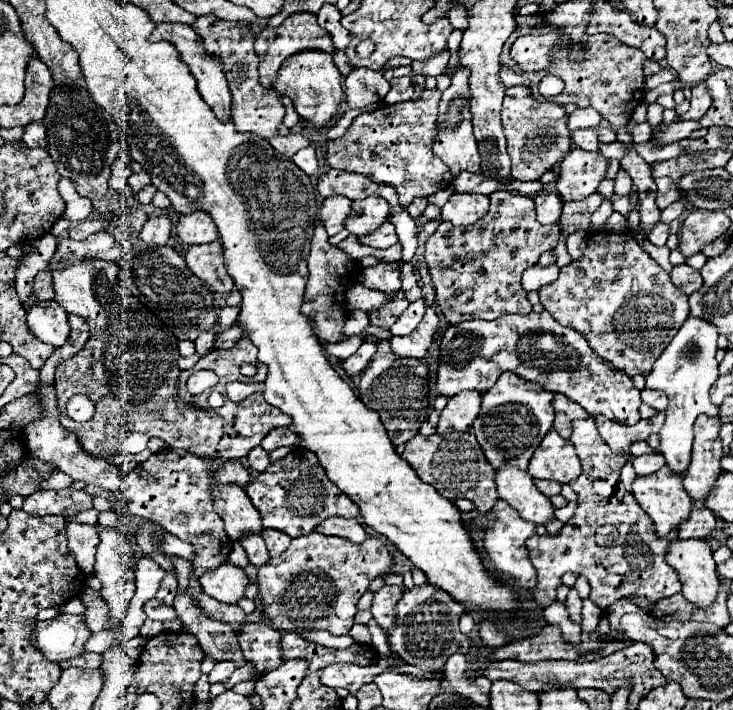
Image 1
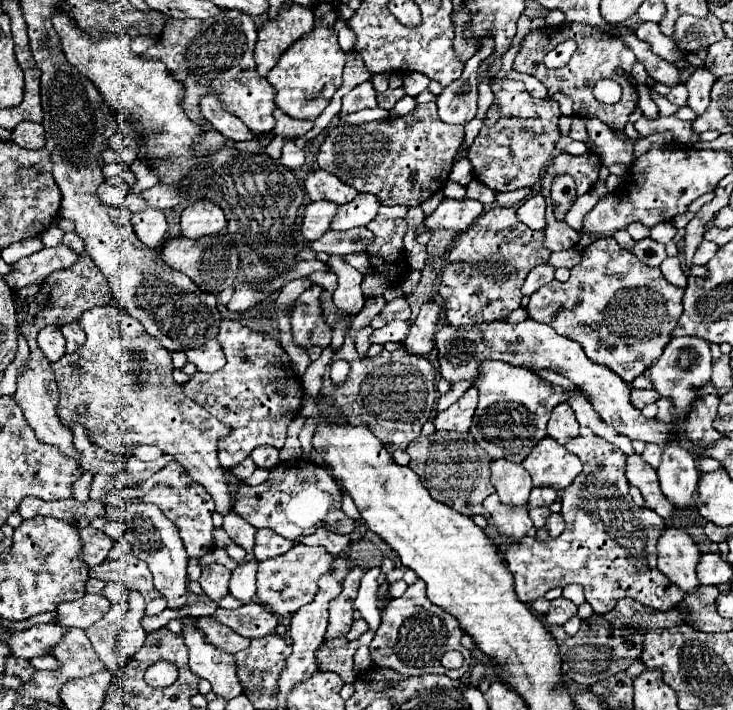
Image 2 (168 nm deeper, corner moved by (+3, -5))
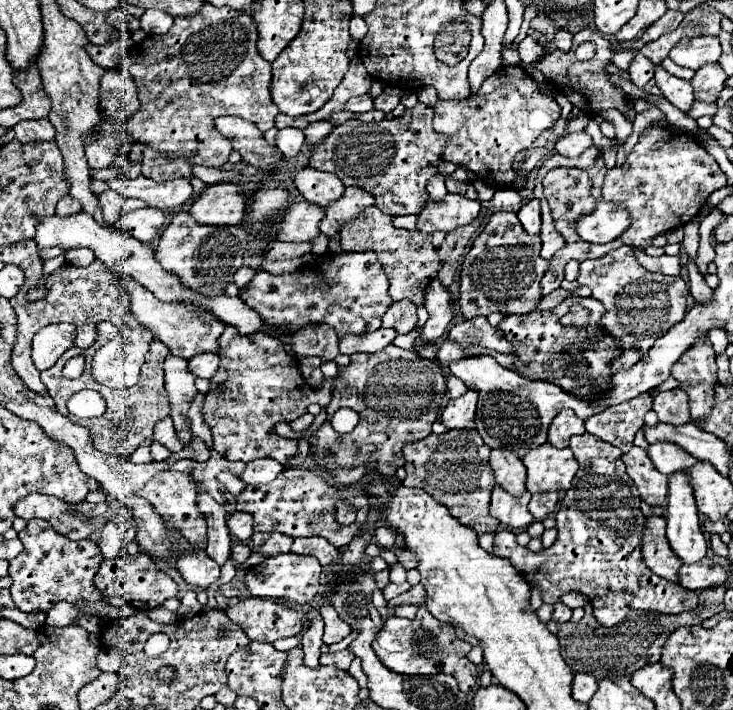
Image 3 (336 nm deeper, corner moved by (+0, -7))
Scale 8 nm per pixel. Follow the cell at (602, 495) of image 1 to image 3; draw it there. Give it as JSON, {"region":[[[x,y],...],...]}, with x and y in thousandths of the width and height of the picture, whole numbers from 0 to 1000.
{"region":[[[805,610],[783,613],[778,618],[778,632],[791,661],[756,725],[761,745],[756,768],[726,779],[720,770],[704,765],[698,748],[679,748],[674,754],[674,779],[693,787],[726,827],[734,827],[742,849],[756,852],[775,832],[799,838],[810,855],[810,869],[824,883],[838,883],[862,858],[914,866],[947,861],[952,852],[950,832],[936,832],[925,821],[898,813],[876,787],[873,770],[881,728],[873,720],[870,689],[846,646],[849,635]]]}

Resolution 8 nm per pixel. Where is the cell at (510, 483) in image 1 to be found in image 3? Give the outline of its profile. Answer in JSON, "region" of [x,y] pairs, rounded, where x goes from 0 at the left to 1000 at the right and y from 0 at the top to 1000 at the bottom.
{"region":[[[671,632],[668,658],[677,680],[685,683],[696,697],[712,697],[718,692],[718,658],[701,635]]]}

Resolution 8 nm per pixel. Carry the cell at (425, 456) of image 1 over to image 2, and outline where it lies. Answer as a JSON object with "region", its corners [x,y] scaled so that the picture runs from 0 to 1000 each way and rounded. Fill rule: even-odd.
{"region":[[[583,618],[561,621],[555,627],[555,638],[561,641],[558,658],[566,661],[577,686],[588,694],[593,706],[602,706],[632,725],[667,728],[667,723],[659,714],[659,703],[675,692],[673,683],[667,680],[670,644],[651,624],[645,621],[583,621]],[[648,683],[651,683],[651,692],[648,692]]]}

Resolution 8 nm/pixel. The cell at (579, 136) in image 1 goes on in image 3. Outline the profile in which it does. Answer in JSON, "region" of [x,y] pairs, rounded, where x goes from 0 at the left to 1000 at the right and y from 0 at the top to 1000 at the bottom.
{"region":[[[799,185],[791,187],[778,187],[778,190],[767,190],[759,199],[759,215],[769,218],[769,221],[789,221],[794,218],[802,207],[808,207],[808,193]]]}

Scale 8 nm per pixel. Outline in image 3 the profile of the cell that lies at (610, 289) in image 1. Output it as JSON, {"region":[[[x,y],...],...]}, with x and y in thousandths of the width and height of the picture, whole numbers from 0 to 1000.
{"region":[[[854,345],[819,365],[794,368],[789,399],[805,404],[808,418],[824,427],[827,441],[821,446],[821,461],[849,483],[849,500],[835,511],[838,525],[868,514],[900,472],[909,472],[914,461],[933,449],[939,430],[939,404],[930,390],[909,390],[879,379],[868,368],[862,348]]]}

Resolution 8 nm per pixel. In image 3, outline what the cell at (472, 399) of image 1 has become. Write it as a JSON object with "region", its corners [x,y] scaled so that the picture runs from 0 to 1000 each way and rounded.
{"region":[[[636,551],[630,559],[625,559],[608,570],[600,593],[611,604],[644,604],[649,599],[647,596],[649,562],[652,562],[649,551]]]}

